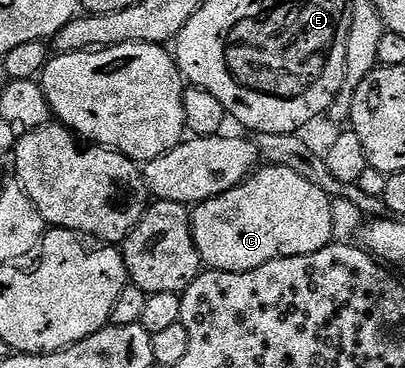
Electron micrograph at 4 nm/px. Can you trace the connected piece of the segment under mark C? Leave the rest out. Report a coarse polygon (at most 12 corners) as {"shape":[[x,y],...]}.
{"shape":[[257,167],[190,215],[218,272],[334,240],[330,197]]}

